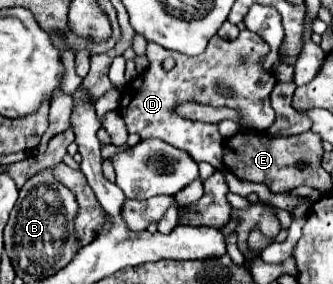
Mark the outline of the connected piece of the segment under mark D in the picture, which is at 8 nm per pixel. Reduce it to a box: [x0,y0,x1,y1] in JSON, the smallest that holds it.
[120,30,277,169]

